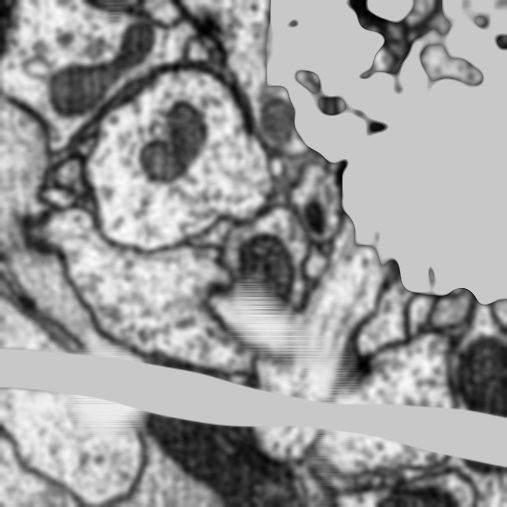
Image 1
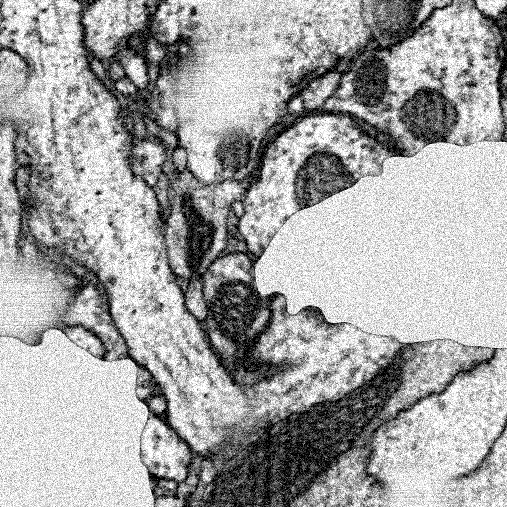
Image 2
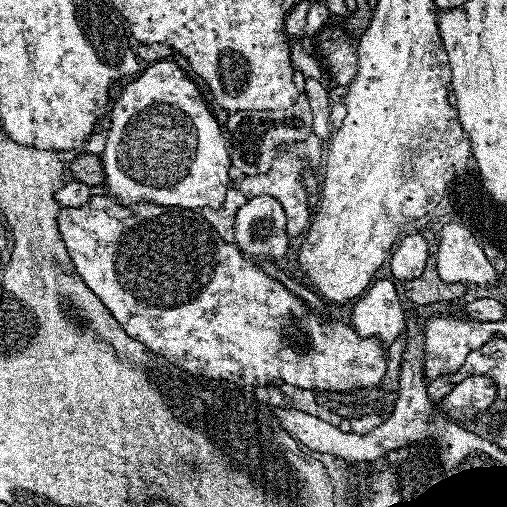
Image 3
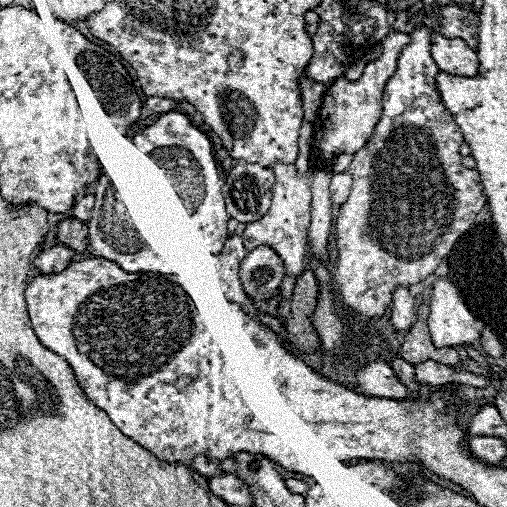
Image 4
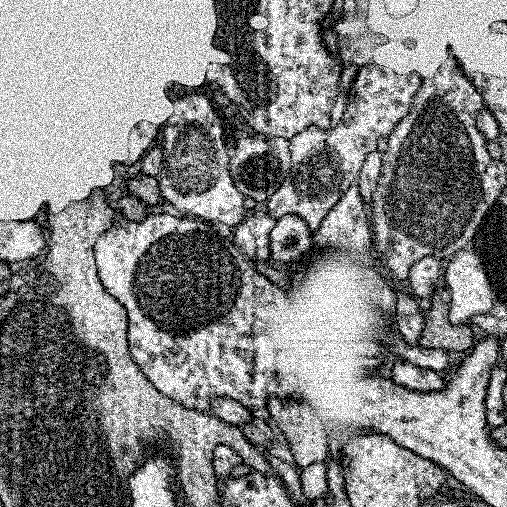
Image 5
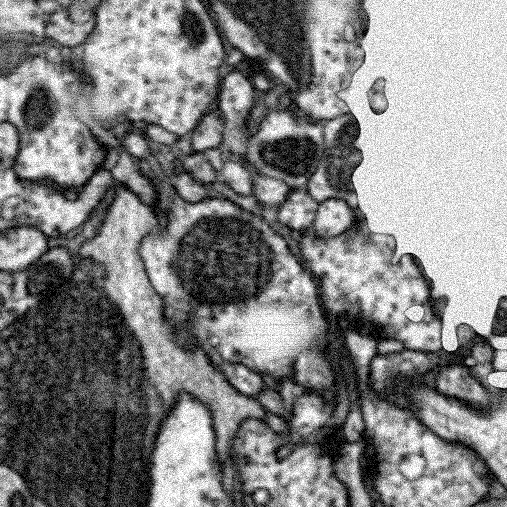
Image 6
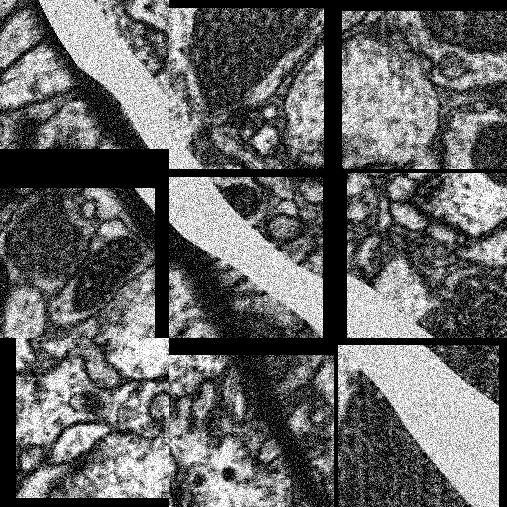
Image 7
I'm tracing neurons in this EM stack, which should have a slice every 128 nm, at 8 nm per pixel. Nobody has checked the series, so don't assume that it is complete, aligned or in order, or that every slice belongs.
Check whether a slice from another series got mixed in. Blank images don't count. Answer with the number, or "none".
none

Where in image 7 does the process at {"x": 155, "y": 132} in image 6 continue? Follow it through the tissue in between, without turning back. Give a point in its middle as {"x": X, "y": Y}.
{"x": 318, "y": 193}

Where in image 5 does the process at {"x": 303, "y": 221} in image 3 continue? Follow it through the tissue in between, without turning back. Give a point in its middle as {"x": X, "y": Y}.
{"x": 324, "y": 163}

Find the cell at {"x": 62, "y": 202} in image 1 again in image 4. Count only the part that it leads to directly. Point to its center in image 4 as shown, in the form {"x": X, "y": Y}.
{"x": 57, "y": 259}

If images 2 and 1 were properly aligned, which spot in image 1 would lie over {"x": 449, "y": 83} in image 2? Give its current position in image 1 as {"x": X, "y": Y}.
{"x": 57, "y": 51}

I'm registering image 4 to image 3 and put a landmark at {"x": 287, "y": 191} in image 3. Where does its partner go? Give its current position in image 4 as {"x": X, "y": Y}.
{"x": 286, "y": 248}

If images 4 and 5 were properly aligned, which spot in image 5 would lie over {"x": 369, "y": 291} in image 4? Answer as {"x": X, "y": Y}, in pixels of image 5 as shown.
{"x": 393, "y": 272}

